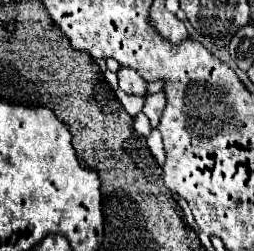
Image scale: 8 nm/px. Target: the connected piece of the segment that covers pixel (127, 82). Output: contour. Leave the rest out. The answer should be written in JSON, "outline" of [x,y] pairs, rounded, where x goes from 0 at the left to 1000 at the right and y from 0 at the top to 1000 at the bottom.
{"outline":[[[472,267],[465,275],[465,331],[472,331],[472,355],[512,371],[512,378],[551,378],[567,386],[575,378],[575,323],[512,267]]]}

